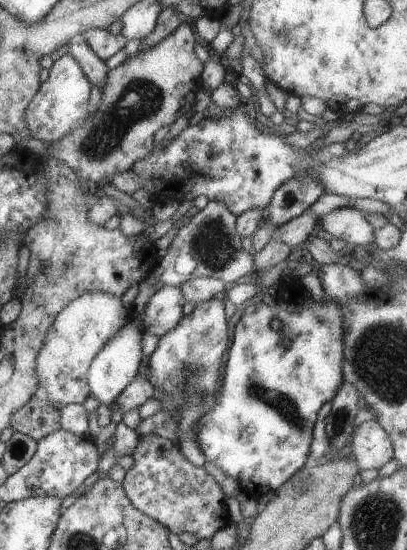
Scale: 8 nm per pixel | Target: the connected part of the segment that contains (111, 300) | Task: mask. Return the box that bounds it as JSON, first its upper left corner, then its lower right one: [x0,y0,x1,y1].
[35,290,132,410]

